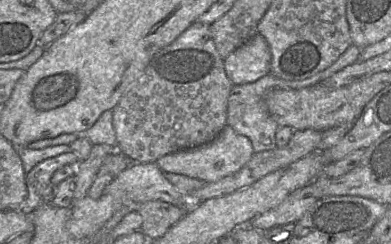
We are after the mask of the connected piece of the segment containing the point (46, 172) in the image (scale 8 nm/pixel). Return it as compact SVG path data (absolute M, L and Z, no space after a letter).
M73 152L63 153L42 161L25 175L27 196L21 204L21 212L31 214L43 203L51 203L54 186L51 184L53 173L65 165L77 166L79 158Z

